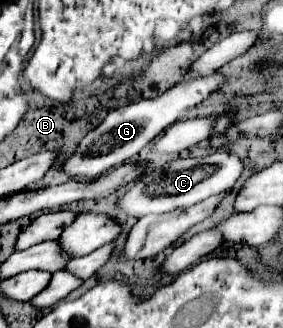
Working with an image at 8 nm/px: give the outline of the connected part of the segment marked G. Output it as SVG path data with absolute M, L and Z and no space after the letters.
M215 70L207 76L193 78L185 84L175 84L157 98L141 98L139 102L131 102L127 106L115 108L113 112L109 112L109 116L103 120L101 126L91 130L81 140L81 144L75 150L75 156L71 156L69 162L65 164L65 172L69 176L95 178L95 176L103 174L105 170L127 162L129 158L139 154L149 142L153 142L167 126L181 120L187 110L203 104L213 92L221 90L225 82L227 82L227 76L219 70Z

